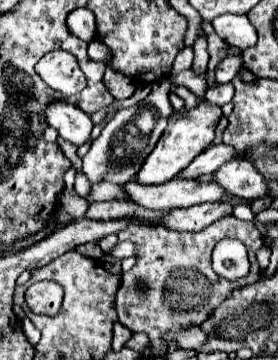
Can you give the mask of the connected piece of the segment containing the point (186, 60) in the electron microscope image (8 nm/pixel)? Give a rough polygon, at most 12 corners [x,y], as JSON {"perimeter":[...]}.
{"perimeter":[[182,48],[173,62],[172,70],[190,68],[194,58],[192,48]]}

